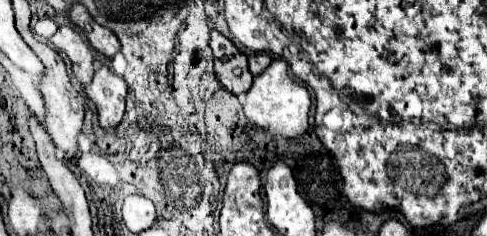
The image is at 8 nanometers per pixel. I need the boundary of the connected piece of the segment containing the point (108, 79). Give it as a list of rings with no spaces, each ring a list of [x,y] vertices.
[[[101,66],[93,82],[85,86],[85,94],[97,108],[101,128],[115,128],[121,124],[127,94],[127,84],[121,76],[113,74],[109,66]]]

